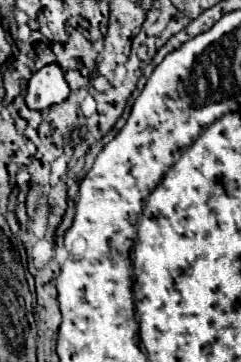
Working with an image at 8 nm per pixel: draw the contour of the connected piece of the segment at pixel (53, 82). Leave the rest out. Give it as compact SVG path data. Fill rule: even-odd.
M55 62L37 70L31 76L29 84L31 88L27 86L25 102L31 110L43 110L47 106L63 102L69 96L69 86L63 78L63 70Z

